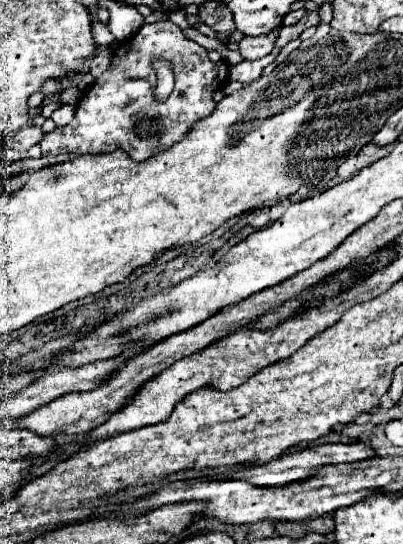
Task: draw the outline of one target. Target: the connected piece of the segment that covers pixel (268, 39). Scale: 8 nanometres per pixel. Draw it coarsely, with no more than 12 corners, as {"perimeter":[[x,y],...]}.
{"perimeter":[[282,24],[270,34],[240,40],[240,54],[248,60],[272,52]]}

